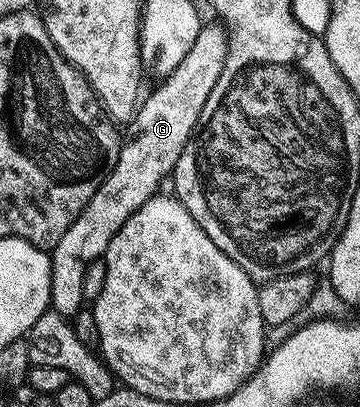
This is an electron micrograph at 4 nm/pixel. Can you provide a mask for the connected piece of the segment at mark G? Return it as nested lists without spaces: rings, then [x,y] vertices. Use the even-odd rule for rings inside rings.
[[[202,24],[199,35],[187,52],[183,61],[175,67],[169,77],[160,82],[158,89],[149,98],[140,102],[139,108],[131,122],[131,128],[137,134],[121,146],[121,154],[115,167],[103,179],[99,191],[91,195],[87,207],[67,227],[67,235],[59,239],[59,243],[51,250],[50,263],[51,308],[59,315],[72,319],[86,304],[83,295],[83,279],[85,270],[92,261],[104,258],[111,239],[147,203],[158,196],[161,184],[166,184],[172,174],[175,163],[179,163],[179,155],[183,155],[183,147],[187,147],[193,130],[197,128],[197,120],[203,111],[203,103],[207,103],[207,95],[211,95],[211,87],[219,83],[219,75],[223,71],[223,63],[229,50],[229,34],[226,26]]]

